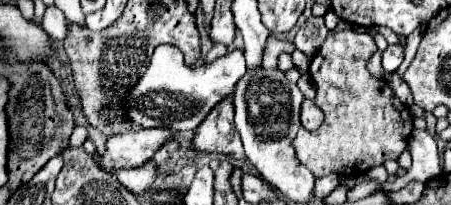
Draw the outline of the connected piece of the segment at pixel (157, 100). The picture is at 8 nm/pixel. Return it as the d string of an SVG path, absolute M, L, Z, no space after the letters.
M157 46L147 70L125 96L125 116L139 128L167 128L177 132L195 130L213 106L233 94L235 84L245 70L247 66L241 50L233 50L205 66L191 68L183 62L183 54L175 46Z

